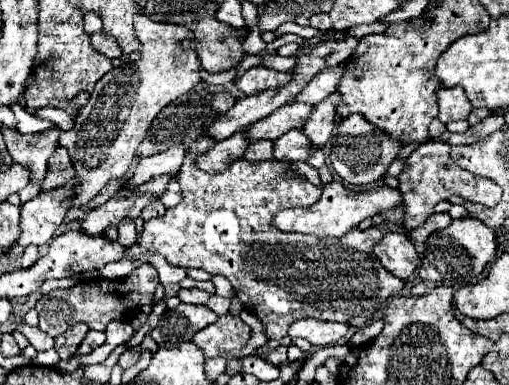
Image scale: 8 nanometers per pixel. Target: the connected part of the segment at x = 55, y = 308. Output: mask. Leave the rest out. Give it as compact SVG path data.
M143 263L137 269L133 269L131 275L119 279L119 281L107 281L101 279L99 283L91 281L91 283L79 283L71 289L57 289L51 291L49 295L43 295L37 301L37 313L39 313L39 329L45 331L51 337L57 337L61 333L65 333L69 327L73 327L75 323L83 321L87 323L91 329L95 331L105 331L107 323L113 319L129 319L135 315L135 311L141 305L151 305L153 297L155 297L155 287L159 283L157 271L153 265Z

